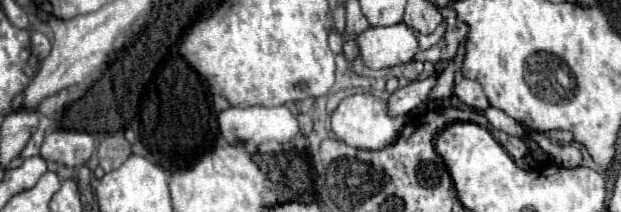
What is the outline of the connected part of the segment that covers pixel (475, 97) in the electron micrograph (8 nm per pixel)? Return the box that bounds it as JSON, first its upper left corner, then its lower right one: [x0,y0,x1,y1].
[455,78,489,110]

